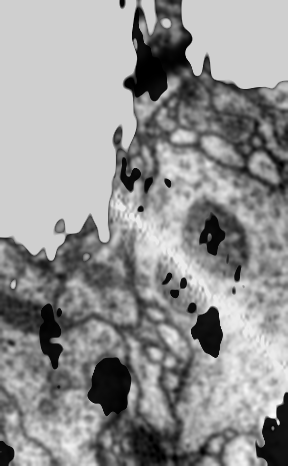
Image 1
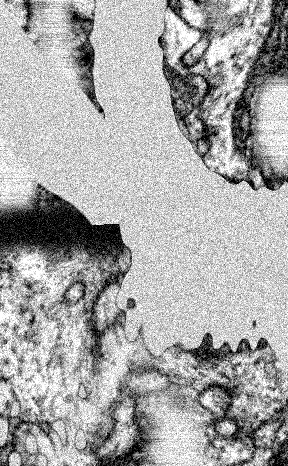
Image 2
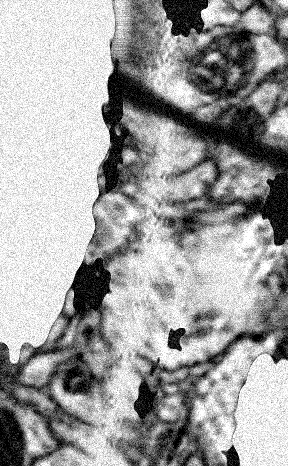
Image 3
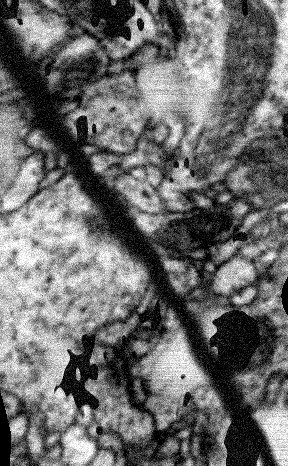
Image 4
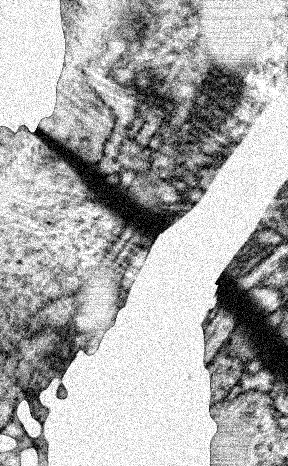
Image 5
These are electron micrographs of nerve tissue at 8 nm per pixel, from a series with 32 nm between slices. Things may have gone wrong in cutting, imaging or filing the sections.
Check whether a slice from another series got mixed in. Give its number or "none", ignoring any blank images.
3

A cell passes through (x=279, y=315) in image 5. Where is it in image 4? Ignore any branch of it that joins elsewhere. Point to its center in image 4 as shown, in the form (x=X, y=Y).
(x=248, y=294)

